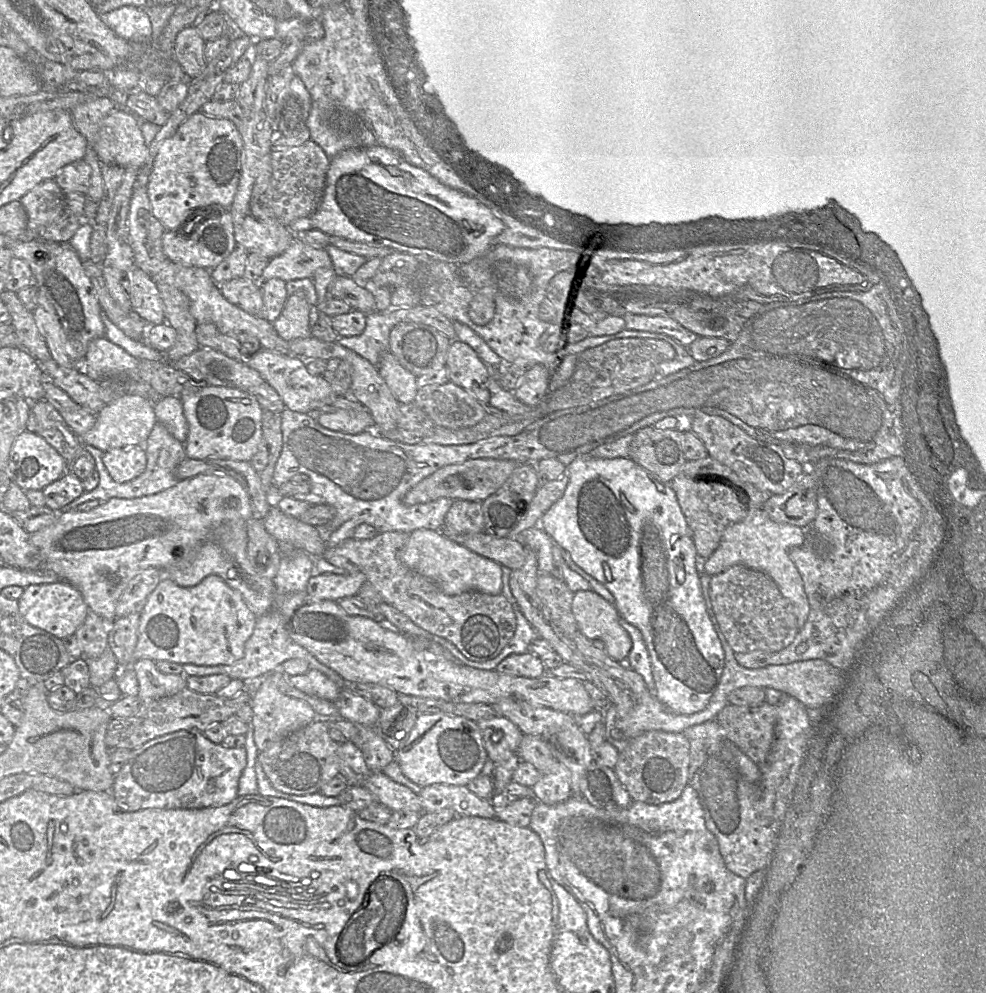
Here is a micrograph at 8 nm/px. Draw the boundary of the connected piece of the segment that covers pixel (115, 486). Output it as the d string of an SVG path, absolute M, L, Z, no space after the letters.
M157 423L153 427L151 433L144 443L144 450L147 456L147 464L144 472L132 481L118 483L112 479L102 461L104 452L92 445L83 445L83 447L92 455L95 460L95 469L99 473L99 484L93 490L83 492L78 498L58 511L59 513L75 510L78 505L90 500L96 499L107 501L111 498L139 498L166 490L178 482L174 475L174 470L182 460L187 458L185 453L185 444L176 440L163 425Z

